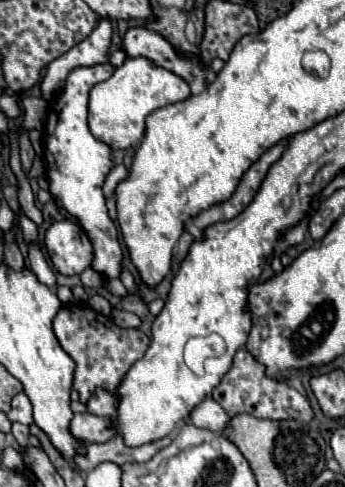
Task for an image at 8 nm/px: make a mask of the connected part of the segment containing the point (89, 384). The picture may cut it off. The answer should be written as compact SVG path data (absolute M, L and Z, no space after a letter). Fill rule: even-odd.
M67 304L61 306L53 320L55 336L61 344L61 348L73 358L77 364L73 388L79 392L79 400L85 404L93 390L115 390L125 376L125 372L143 358L143 354L149 348L149 338L137 330L137 328L119 328L109 316L103 316L101 312L95 312L89 306L83 304Z

